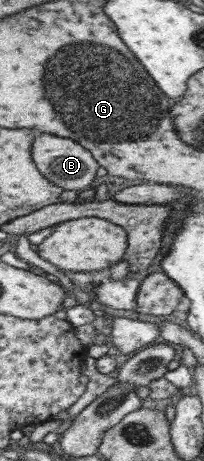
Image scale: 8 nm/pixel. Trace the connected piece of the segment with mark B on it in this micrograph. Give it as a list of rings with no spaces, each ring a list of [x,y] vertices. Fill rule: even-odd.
[[[42,134],[36,142],[35,162],[44,175],[48,176],[54,184],[68,191],[82,192],[96,180],[98,170],[102,164],[96,159],[96,156],[85,148],[79,141],[54,136],[54,134]]]

